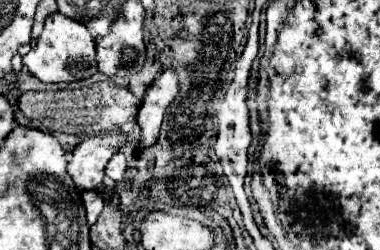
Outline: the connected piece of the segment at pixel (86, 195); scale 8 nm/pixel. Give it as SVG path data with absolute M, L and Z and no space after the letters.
M89 190L89 192L83 192L81 194L81 200L83 200L83 206L85 206L85 214L87 214L87 224L93 226L97 222L97 216L101 212L101 206L103 206L103 196L97 194L97 190Z

